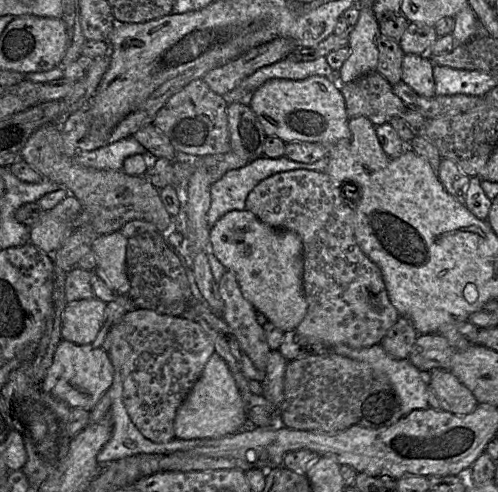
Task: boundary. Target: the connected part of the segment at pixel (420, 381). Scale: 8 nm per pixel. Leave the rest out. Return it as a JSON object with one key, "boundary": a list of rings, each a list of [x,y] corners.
{"boundary":[[[328,344],[338,355],[364,362],[383,372],[391,382],[400,403],[402,417],[413,410],[429,408],[427,400],[428,381],[407,359],[395,359],[388,355],[381,344],[364,348],[351,348],[344,344]]]}

